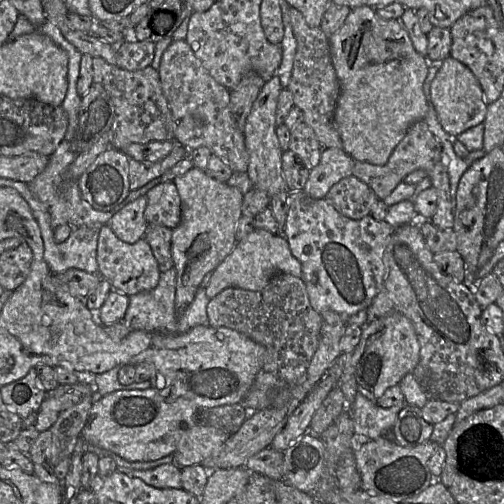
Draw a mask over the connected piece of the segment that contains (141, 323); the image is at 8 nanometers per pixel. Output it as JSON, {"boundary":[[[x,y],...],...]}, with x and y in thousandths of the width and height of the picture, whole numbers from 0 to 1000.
{"boundary":[[[343,528],[319,542],[315,560],[306,573],[256,587],[256,605],[246,635],[252,647],[258,649],[258,659],[284,655],[300,661],[363,663],[389,647],[417,647],[411,625],[411,605],[417,593],[409,585],[409,569],[417,548],[419,542],[407,548],[385,595],[369,615],[359,623],[351,623],[347,615],[349,534]]]}

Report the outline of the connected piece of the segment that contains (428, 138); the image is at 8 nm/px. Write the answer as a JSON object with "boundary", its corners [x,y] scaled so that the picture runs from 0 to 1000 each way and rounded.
{"boundary":[[[839,240],[819,244],[802,274],[784,292],[764,327],[742,327],[728,321],[702,317],[698,349],[726,363],[750,395],[762,397],[802,353],[823,337],[841,337],[857,361],[857,371],[867,377],[869,405],[855,442],[871,454],[897,454],[901,448],[901,423],[893,395],[893,359],[887,331],[877,323],[877,294],[849,248]]]}

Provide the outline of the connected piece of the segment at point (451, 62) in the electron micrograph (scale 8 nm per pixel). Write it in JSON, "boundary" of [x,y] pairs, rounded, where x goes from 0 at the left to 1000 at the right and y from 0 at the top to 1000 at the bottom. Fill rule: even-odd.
{"boundary":[[[897,113],[875,123],[853,171],[853,190],[877,254],[895,272],[960,242],[968,208],[956,175],[935,139]]]}

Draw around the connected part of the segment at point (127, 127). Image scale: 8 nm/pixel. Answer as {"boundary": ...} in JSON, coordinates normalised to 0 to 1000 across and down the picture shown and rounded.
{"boundary":[[[185,113],[183,123],[185,165],[210,179],[226,210],[226,238],[216,258],[220,294],[246,302],[258,286],[345,278],[345,242],[310,137],[294,131],[282,139],[254,141],[196,113]]]}

